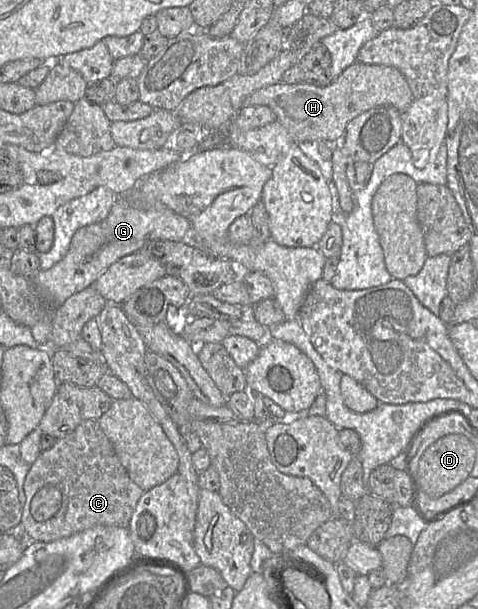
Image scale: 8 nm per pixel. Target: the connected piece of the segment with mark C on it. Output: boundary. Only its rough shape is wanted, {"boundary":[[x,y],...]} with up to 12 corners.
{"boundary":[[98,420],[41,451],[20,534],[128,528],[145,493]]}

